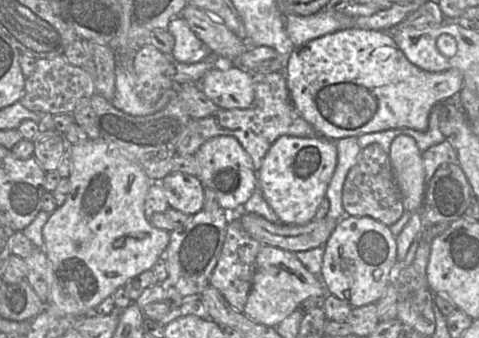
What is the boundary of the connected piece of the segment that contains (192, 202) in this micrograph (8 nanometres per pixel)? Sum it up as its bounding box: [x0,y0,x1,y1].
[152,172,204,215]

